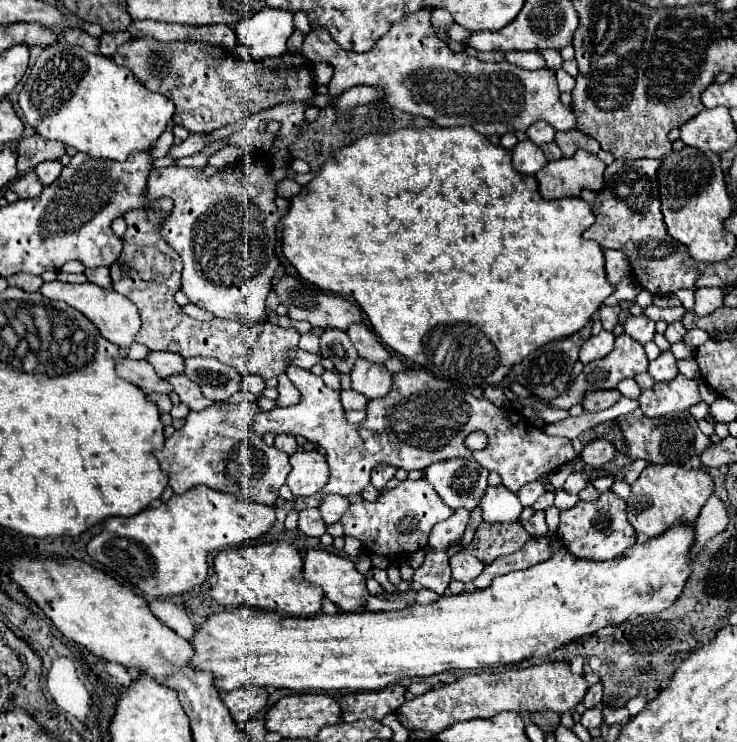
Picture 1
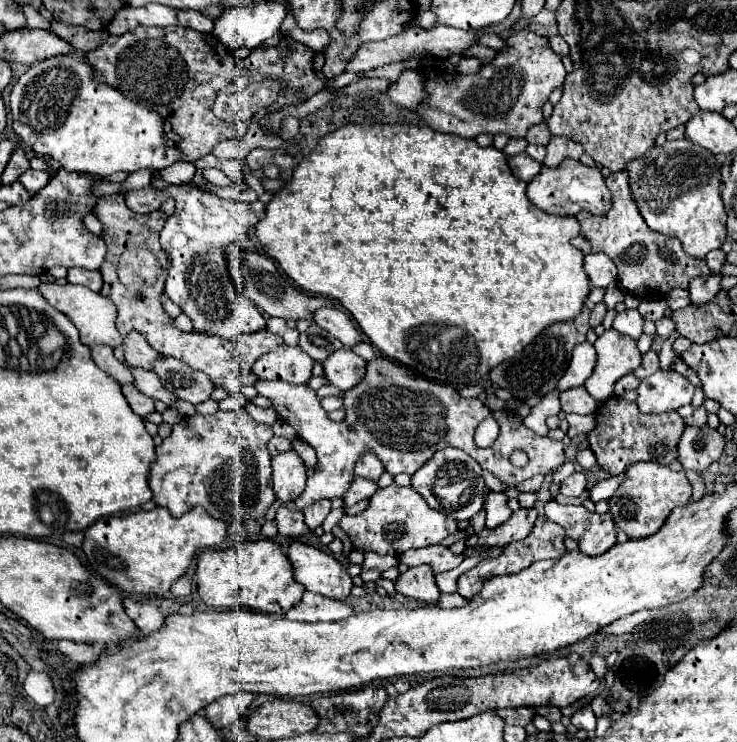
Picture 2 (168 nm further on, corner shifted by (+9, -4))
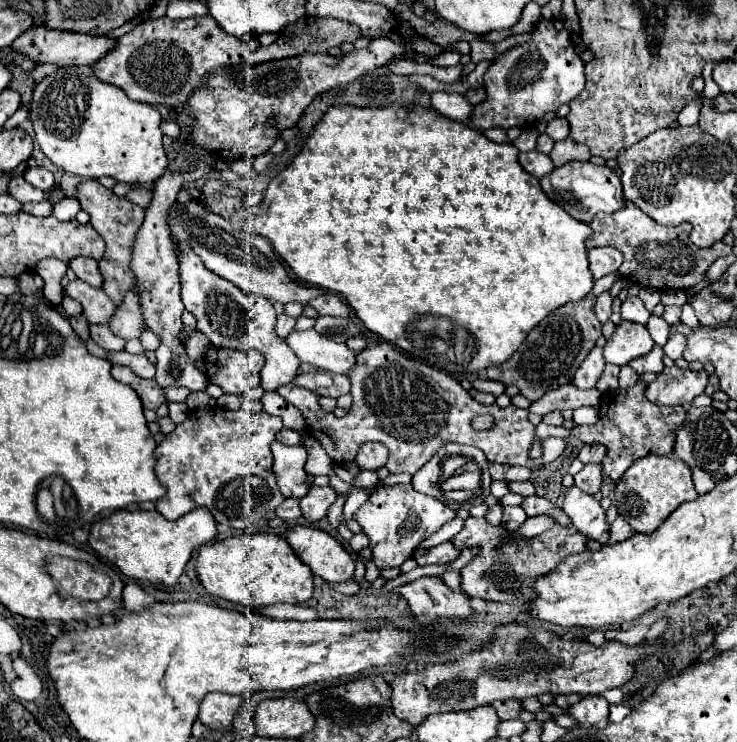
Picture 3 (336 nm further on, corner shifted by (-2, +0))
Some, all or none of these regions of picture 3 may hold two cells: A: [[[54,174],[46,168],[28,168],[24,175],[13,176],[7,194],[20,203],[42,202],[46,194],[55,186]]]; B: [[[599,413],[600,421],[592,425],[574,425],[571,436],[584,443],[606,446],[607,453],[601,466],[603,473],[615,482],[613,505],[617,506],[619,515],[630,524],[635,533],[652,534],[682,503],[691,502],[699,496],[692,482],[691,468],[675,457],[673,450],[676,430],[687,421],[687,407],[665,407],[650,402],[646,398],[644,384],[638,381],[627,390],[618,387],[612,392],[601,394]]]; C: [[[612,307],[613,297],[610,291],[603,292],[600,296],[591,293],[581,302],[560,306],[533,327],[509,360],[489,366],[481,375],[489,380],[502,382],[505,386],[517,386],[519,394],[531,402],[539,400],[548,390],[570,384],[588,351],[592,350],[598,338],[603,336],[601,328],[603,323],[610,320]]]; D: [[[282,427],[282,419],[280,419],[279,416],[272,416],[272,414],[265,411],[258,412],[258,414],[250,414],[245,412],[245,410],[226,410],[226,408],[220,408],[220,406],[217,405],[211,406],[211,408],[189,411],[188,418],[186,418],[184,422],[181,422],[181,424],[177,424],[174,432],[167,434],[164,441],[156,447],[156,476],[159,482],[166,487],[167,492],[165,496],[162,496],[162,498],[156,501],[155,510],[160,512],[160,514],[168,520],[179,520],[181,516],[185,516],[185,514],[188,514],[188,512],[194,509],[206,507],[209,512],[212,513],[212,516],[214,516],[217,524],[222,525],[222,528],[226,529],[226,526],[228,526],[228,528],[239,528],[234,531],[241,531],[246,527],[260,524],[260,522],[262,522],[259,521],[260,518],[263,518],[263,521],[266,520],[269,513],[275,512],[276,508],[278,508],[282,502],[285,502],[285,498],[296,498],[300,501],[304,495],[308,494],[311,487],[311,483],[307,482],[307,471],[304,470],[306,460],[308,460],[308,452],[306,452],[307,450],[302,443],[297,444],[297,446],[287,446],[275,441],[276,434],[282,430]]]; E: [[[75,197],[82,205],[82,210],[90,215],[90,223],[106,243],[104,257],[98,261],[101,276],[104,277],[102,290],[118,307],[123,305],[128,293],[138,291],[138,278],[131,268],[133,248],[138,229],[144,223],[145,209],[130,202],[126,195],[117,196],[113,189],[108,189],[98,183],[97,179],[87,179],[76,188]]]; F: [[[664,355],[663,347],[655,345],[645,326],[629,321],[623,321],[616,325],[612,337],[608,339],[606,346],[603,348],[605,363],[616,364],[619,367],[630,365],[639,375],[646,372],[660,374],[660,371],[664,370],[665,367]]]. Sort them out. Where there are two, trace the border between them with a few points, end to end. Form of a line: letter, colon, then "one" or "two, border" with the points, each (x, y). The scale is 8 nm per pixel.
A: two, border (22, 177), (34, 186), (46, 193)
B: two, border (673, 456), (649, 454), (640, 457), (622, 474), (616, 483)
C: two, border (597, 296), (593, 309), (595, 316), (602, 323)
D: two, border (275, 441), (269, 447), (273, 459), (272, 470), (275, 473), (277, 486), (285, 497)
E: one
F: two, border (655, 345), (643, 355), (635, 357), (628, 364)

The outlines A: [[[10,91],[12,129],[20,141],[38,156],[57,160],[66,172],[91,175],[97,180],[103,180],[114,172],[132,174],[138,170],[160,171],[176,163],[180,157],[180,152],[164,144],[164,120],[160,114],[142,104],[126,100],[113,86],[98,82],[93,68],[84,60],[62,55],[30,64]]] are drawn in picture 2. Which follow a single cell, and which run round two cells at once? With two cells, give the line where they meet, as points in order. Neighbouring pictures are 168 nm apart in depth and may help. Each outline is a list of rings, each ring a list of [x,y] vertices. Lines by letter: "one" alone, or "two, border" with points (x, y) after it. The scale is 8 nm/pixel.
A: one

